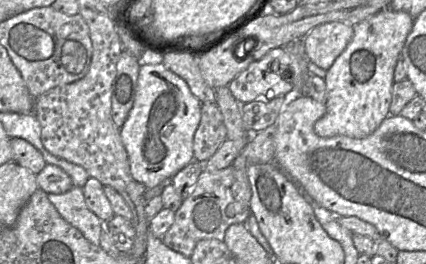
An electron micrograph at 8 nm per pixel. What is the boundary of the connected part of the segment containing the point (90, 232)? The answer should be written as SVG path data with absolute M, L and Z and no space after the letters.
M73 186L70 190L68 190L65 193L62 194L47 193L47 196L49 201L54 205L58 213L65 221L67 221L70 225L78 229L89 242L91 242L94 245L99 245L100 235L102 230L102 222L107 222L107 221L101 220L92 211L89 210L89 208L85 203L83 189L81 187Z

